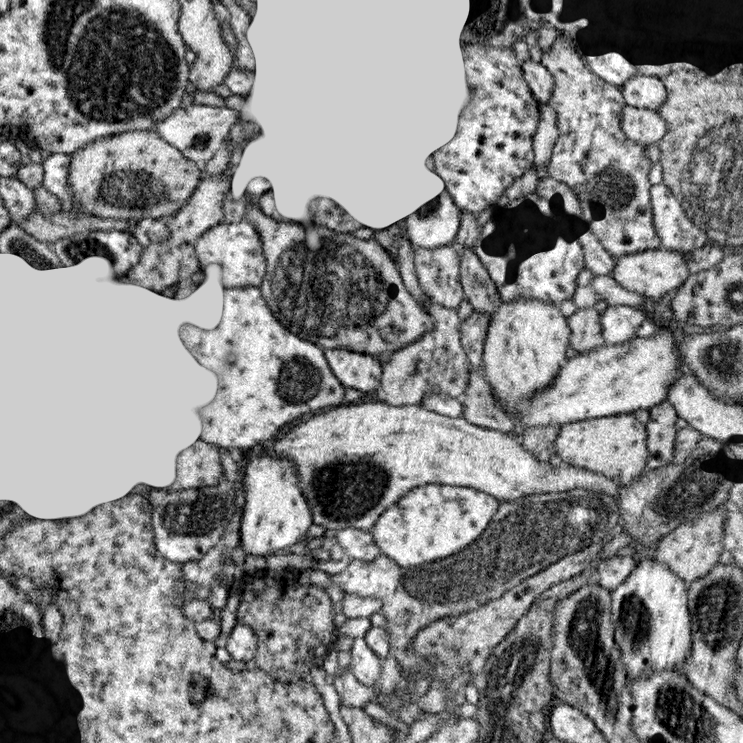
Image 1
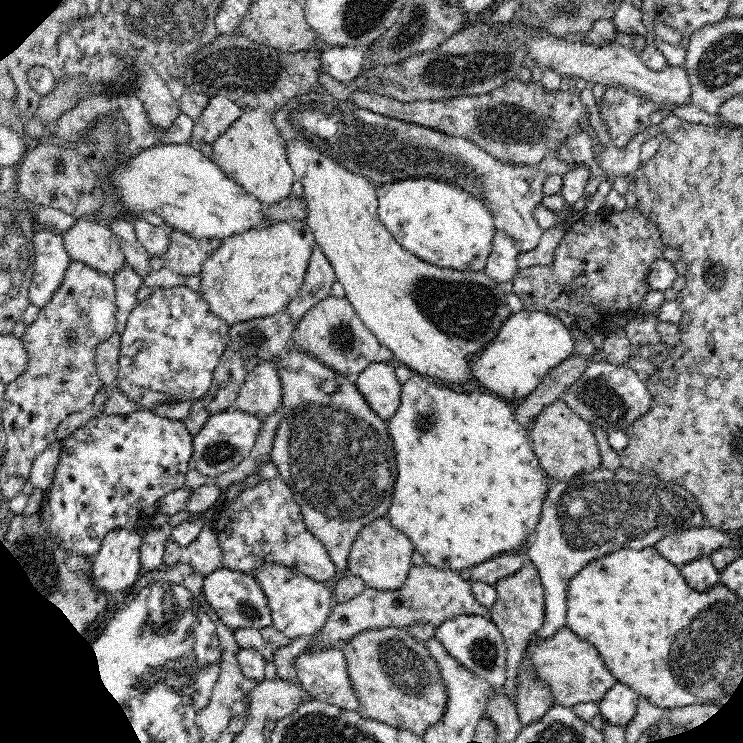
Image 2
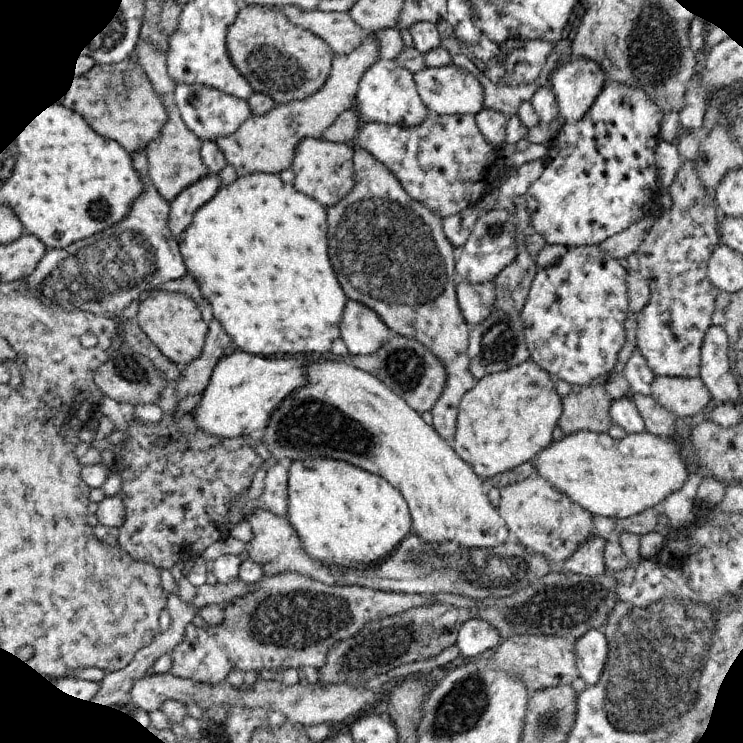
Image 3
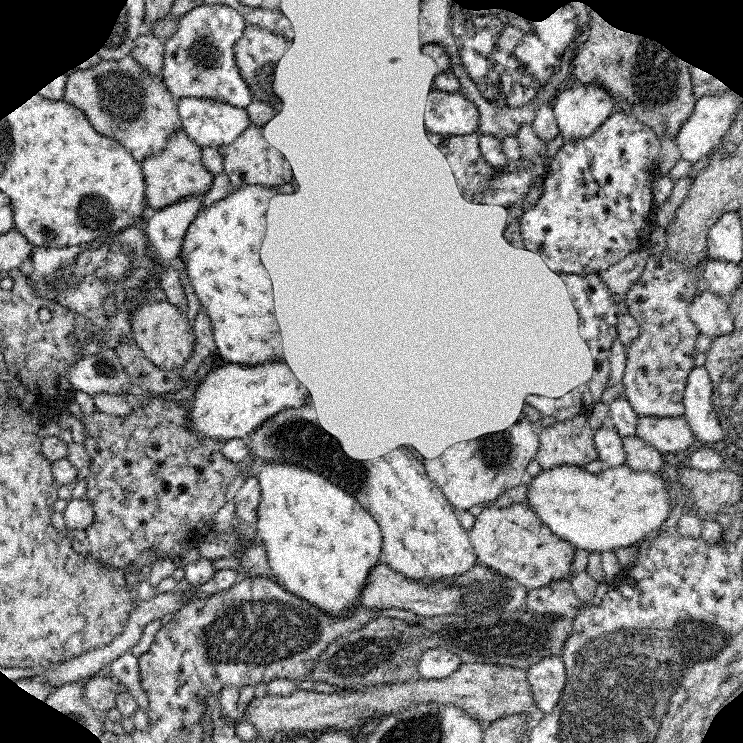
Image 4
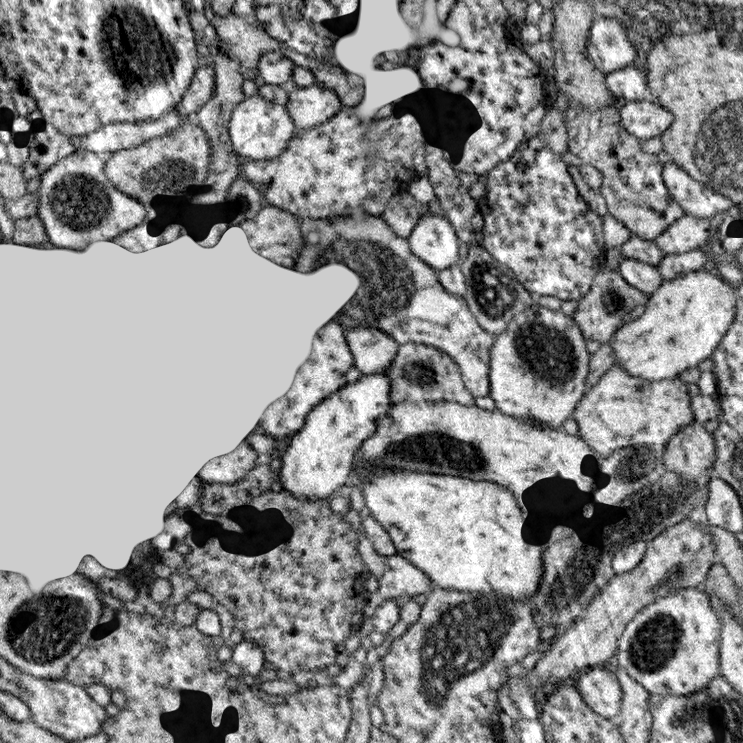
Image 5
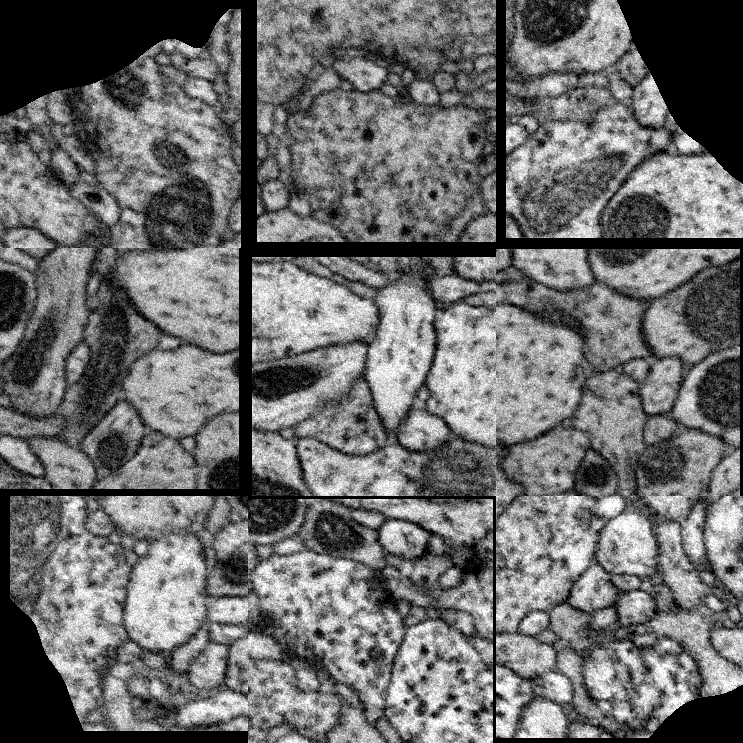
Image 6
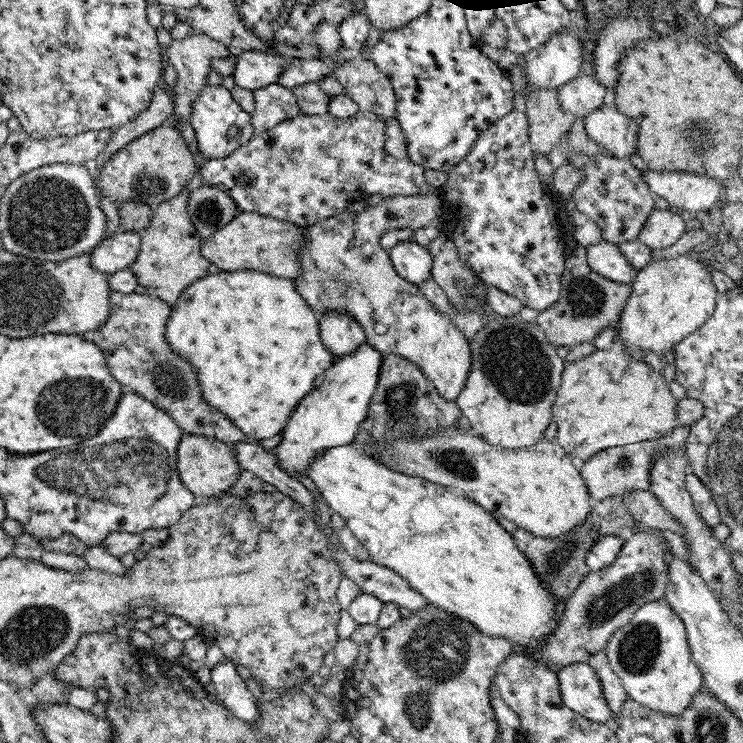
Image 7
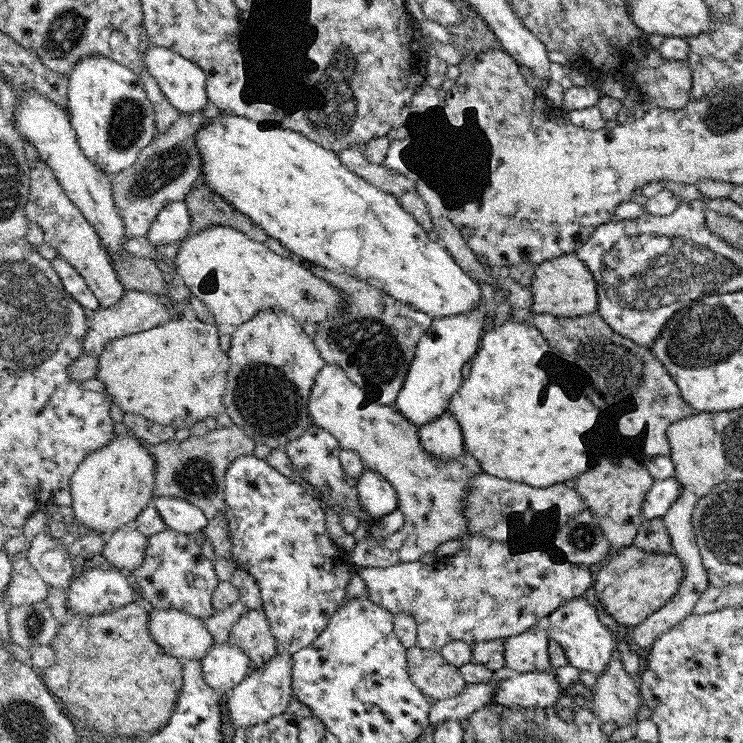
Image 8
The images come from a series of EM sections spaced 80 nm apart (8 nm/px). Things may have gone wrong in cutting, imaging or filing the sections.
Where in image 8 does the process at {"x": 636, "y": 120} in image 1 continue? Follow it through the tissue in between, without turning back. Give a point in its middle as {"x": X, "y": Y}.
{"x": 179, "y": 634}

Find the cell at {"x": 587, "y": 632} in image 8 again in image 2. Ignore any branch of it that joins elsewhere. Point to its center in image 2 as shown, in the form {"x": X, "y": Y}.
{"x": 299, "y": 606}

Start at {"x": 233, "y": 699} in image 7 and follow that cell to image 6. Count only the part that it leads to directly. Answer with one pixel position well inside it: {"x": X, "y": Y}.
{"x": 366, "y": 75}

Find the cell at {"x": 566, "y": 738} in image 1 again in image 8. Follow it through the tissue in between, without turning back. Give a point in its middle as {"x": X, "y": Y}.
{"x": 184, "y": 85}

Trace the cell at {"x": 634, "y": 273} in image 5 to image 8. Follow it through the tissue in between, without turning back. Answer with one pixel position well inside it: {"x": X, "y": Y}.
{"x": 180, "y": 515}

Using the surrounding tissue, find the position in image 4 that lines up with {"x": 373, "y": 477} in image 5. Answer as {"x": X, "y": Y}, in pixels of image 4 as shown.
{"x": 278, "y": 447}

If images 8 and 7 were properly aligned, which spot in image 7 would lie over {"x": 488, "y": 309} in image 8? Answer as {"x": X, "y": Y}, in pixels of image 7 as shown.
{"x": 290, "y": 446}

